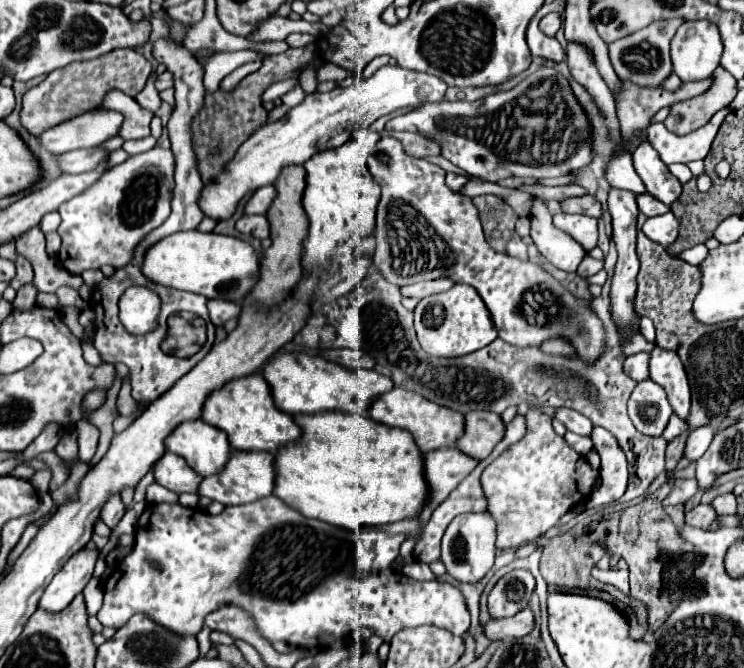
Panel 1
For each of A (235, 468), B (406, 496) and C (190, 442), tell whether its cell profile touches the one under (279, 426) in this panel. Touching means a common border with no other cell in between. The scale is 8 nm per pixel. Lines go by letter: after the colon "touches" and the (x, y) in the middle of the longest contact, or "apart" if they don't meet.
A: touches (252, 451)
B: touches (298, 437)
C: touches (219, 429)

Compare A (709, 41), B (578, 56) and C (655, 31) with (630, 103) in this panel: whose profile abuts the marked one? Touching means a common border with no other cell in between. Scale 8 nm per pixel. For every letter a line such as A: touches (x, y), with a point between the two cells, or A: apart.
A: touches (697, 80)
B: touches (616, 115)
C: touches (640, 85)

